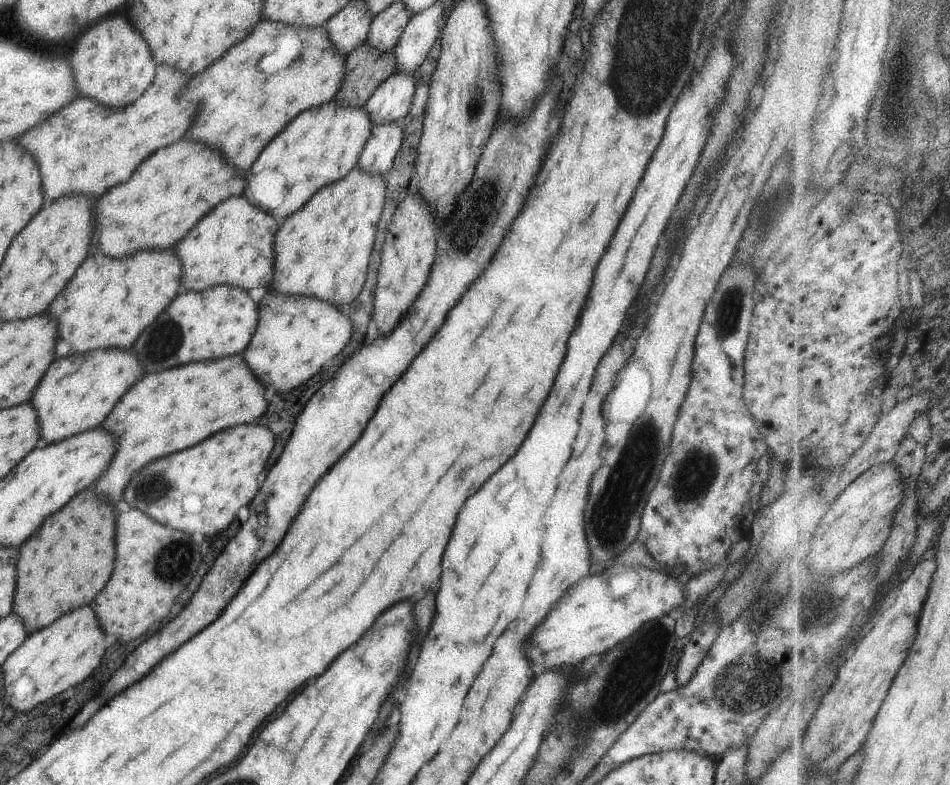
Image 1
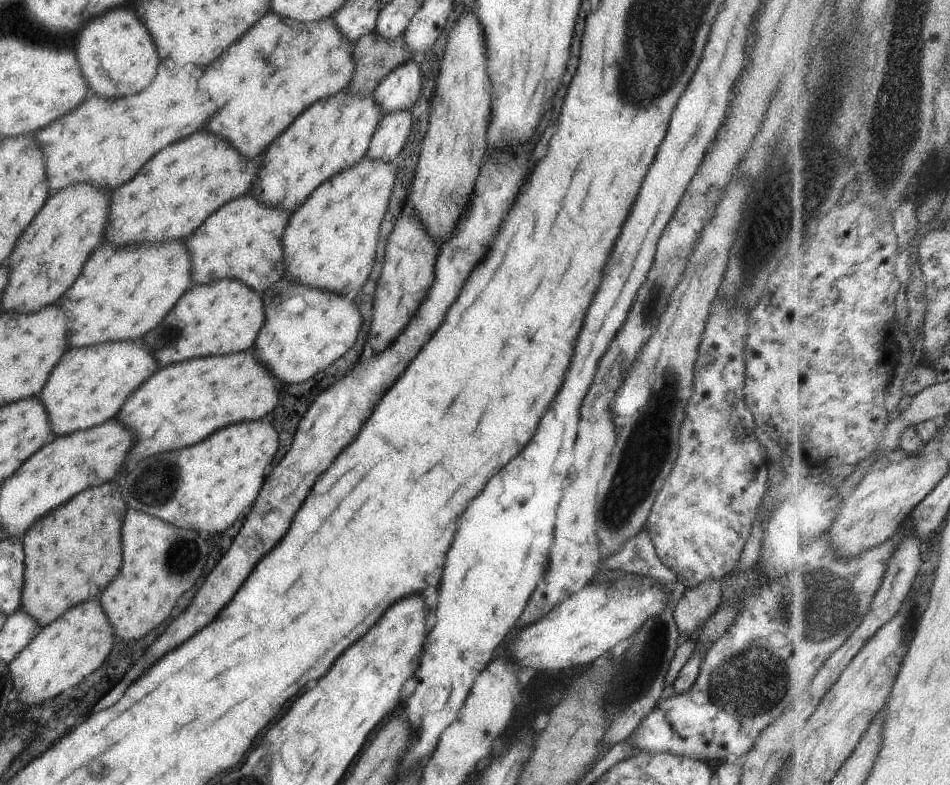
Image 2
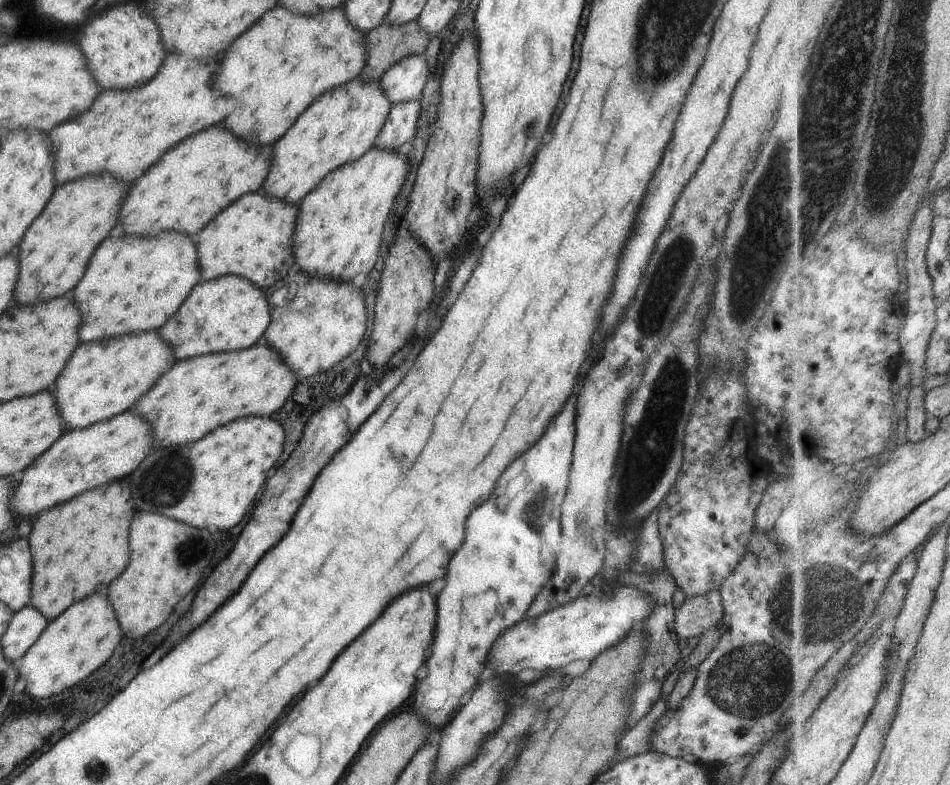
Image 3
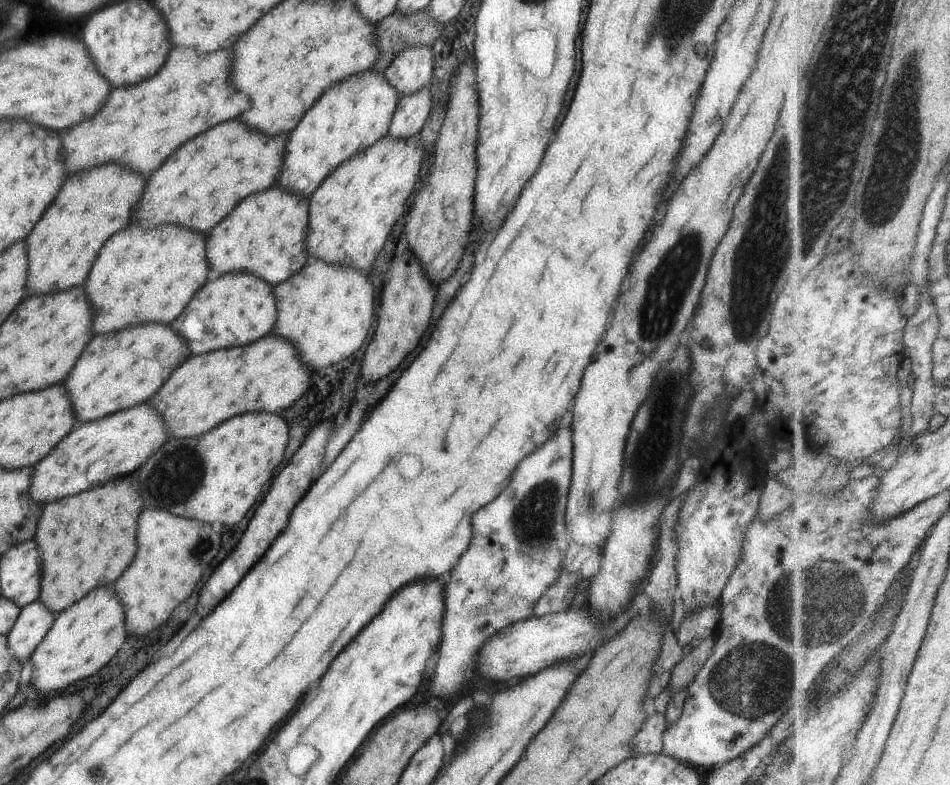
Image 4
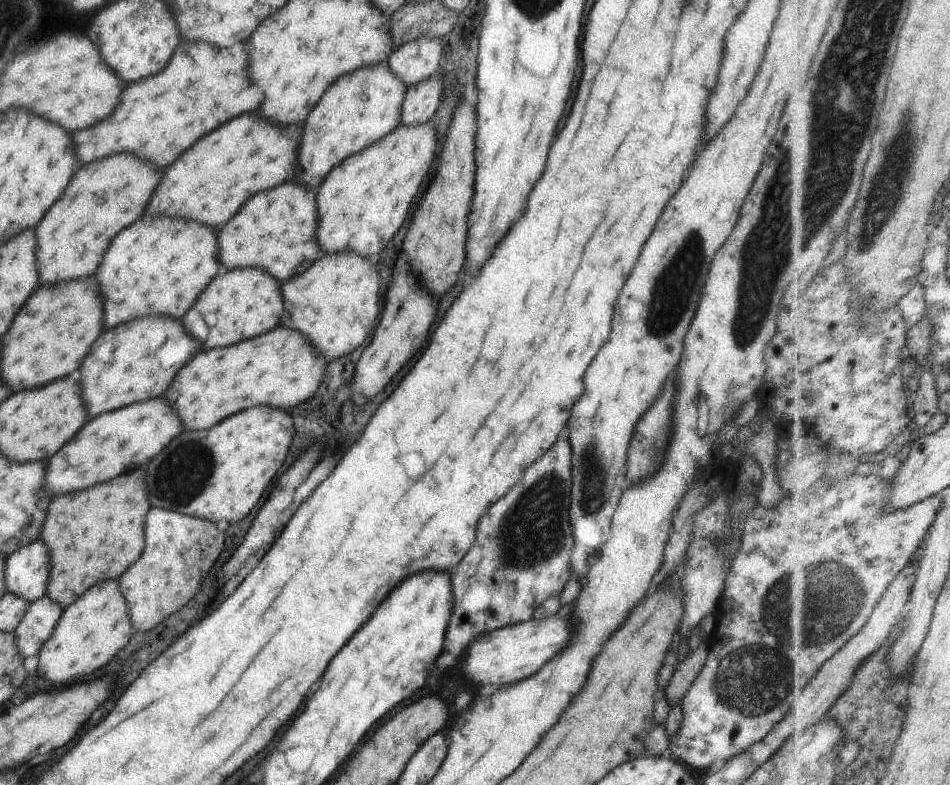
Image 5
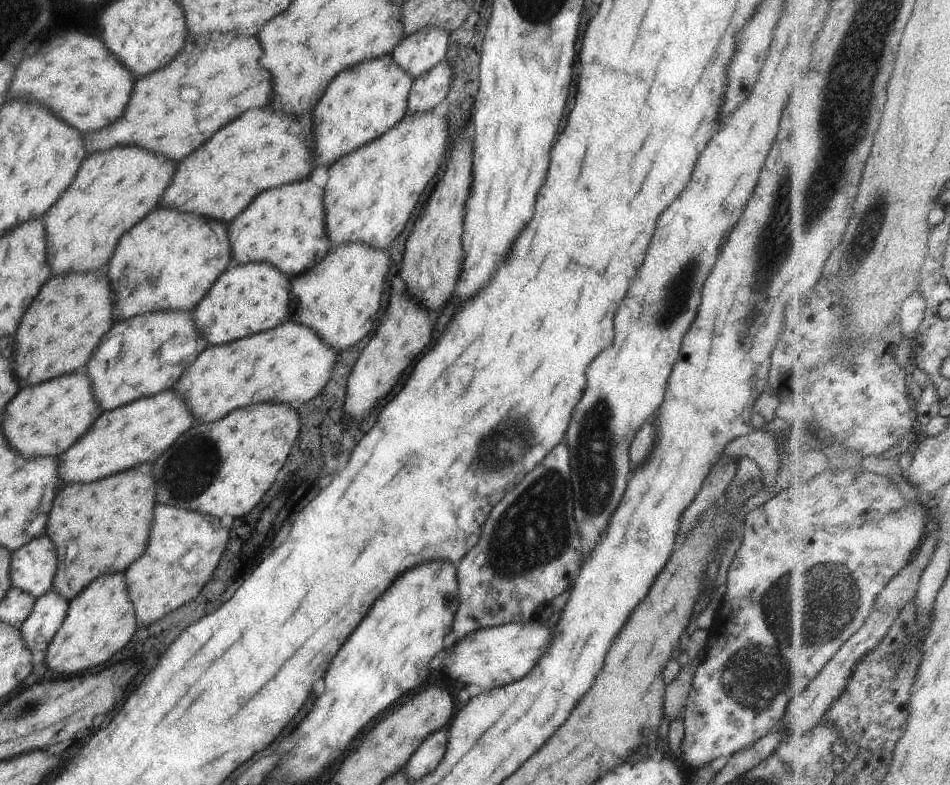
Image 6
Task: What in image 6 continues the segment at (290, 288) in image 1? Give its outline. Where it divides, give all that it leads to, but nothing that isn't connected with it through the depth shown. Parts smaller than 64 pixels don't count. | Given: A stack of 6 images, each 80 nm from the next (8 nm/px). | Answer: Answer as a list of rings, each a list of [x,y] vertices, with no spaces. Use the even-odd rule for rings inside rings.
[[[442,107],[422,113],[405,113],[403,118],[389,127],[375,140],[367,141],[362,147],[335,160],[327,174],[323,206],[325,206],[325,228],[331,242],[363,242],[373,248],[383,248],[401,232],[405,222],[411,216],[411,210],[417,206],[417,200],[427,186],[427,182],[435,176],[441,160],[446,156],[445,146],[448,141],[447,121],[443,117]]]

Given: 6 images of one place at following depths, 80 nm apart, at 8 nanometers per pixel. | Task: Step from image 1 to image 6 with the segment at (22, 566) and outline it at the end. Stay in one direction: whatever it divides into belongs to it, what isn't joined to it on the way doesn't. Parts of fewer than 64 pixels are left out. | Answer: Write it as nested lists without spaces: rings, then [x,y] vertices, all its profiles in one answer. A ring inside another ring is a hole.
[[[145,462],[95,482],[65,484],[55,494],[45,534],[55,538],[57,548],[53,588],[67,602],[95,576],[125,570],[143,554],[151,528],[151,510],[155,506],[155,482],[149,474],[151,464]]]

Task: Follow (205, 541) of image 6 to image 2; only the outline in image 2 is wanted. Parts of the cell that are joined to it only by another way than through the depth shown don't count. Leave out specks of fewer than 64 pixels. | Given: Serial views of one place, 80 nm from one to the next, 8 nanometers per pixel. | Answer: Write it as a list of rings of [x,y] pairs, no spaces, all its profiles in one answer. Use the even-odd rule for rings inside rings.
[[[129,508],[121,528],[121,550],[123,550],[121,554],[123,566],[115,576],[115,580],[101,592],[99,602],[110,620],[114,636],[120,640],[137,640],[161,624],[169,616],[177,598],[185,590],[189,590],[195,584],[195,580],[201,576],[201,568],[207,560],[207,544],[203,538],[199,538],[197,532],[175,528],[171,524],[161,522],[155,516]]]

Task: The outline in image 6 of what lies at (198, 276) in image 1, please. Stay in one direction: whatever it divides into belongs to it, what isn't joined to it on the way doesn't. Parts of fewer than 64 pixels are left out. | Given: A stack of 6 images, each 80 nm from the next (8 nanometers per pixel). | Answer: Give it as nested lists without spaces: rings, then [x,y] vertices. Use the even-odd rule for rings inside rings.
[[[309,180],[283,184],[261,192],[251,204],[229,224],[231,258],[245,262],[269,262],[287,276],[307,272],[329,250],[323,226],[323,190]]]

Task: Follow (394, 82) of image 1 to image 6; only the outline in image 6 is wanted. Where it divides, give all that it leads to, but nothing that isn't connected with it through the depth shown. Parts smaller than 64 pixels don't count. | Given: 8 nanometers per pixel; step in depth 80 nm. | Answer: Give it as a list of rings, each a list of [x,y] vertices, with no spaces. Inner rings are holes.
[[[425,27],[404,36],[392,50],[393,62],[413,78],[445,58],[448,34],[441,27]]]

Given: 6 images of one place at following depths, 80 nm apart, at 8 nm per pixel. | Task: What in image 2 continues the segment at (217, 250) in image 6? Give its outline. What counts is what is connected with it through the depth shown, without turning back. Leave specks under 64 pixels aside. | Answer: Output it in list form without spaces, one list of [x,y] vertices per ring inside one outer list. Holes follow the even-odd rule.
[[[167,240],[161,244],[137,244],[115,248],[109,244],[101,244],[85,262],[79,278],[63,292],[59,298],[63,312],[73,316],[71,324],[67,324],[67,340],[69,346],[91,346],[107,340],[135,340],[151,330],[159,320],[173,308],[179,296],[191,286],[189,276],[189,252],[179,240]]]

